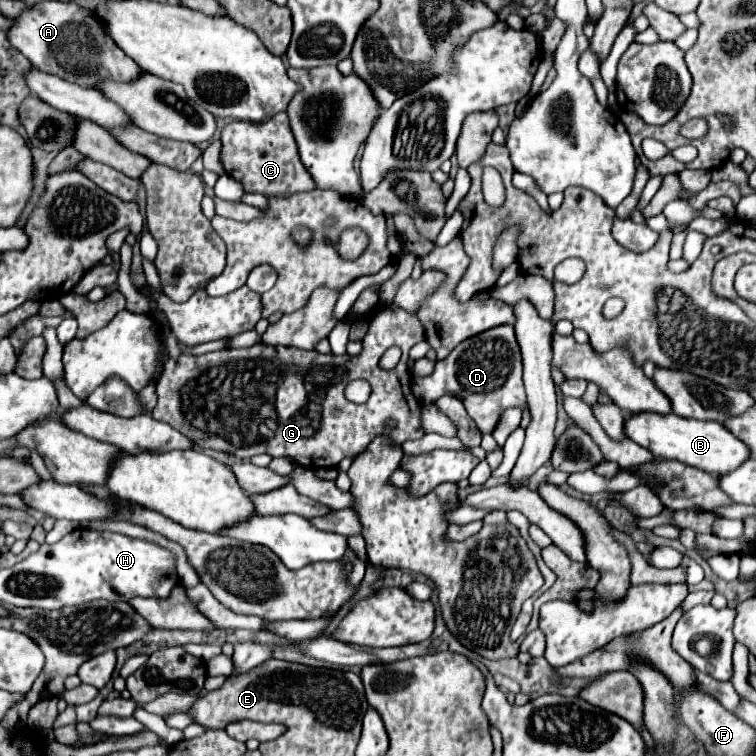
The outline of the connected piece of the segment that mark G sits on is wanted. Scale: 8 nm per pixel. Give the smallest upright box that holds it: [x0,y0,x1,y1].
[152,306,426,468]

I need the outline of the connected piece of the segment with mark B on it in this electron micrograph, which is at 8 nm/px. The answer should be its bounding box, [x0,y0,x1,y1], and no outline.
[626,412,750,476]

